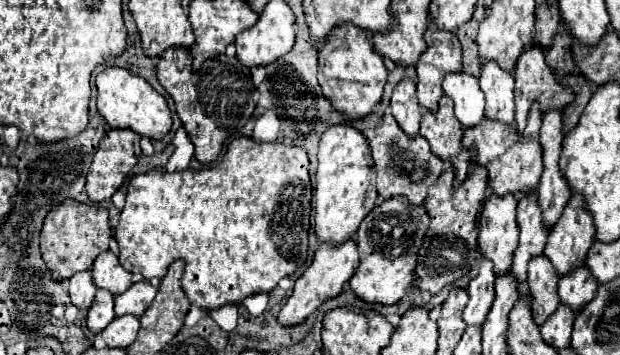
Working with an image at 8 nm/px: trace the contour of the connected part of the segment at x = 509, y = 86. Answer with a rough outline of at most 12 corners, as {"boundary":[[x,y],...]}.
{"boundary":[[495,60],[481,66],[485,116],[515,124],[515,78]]}

